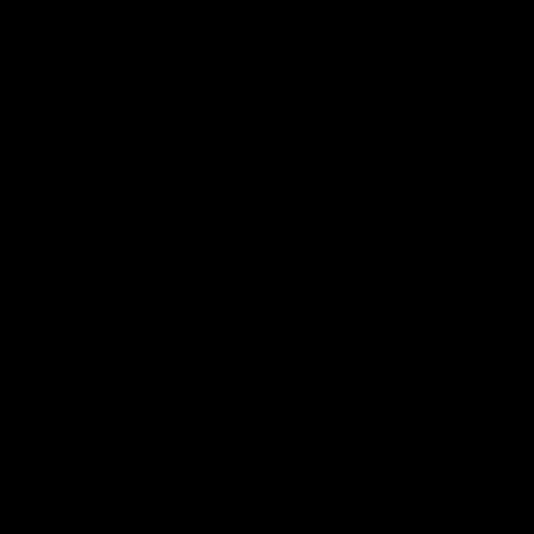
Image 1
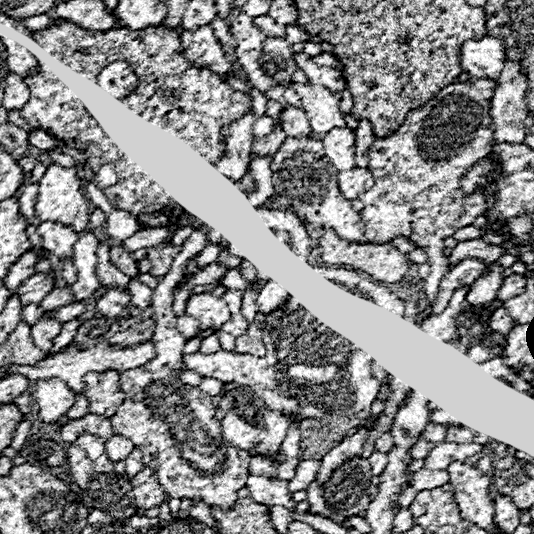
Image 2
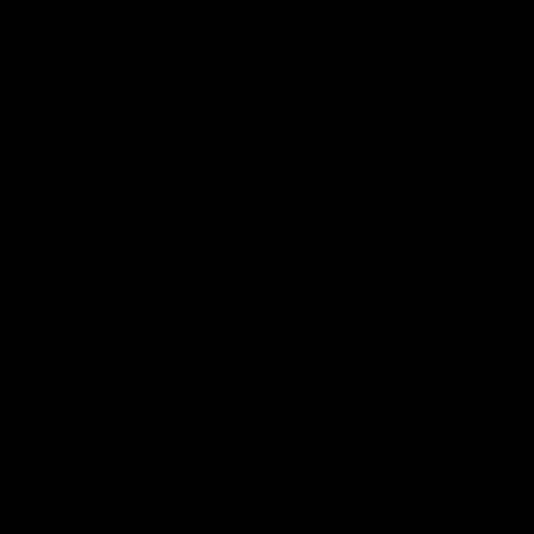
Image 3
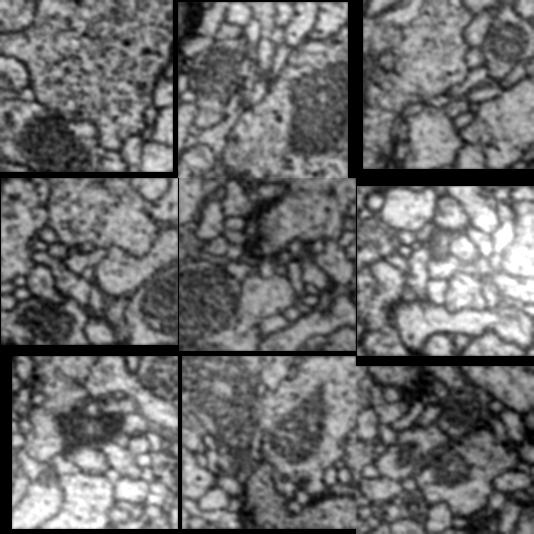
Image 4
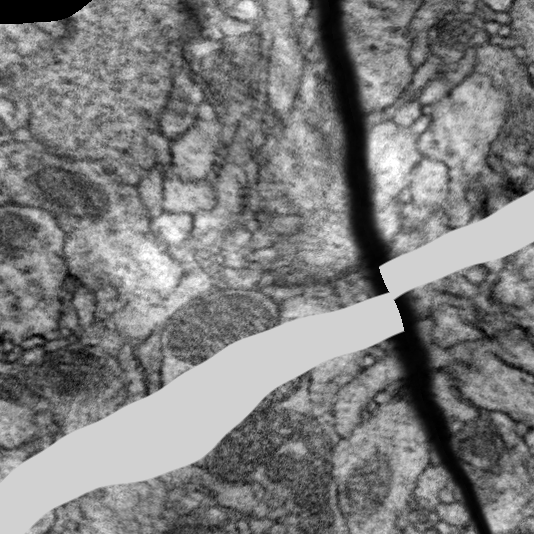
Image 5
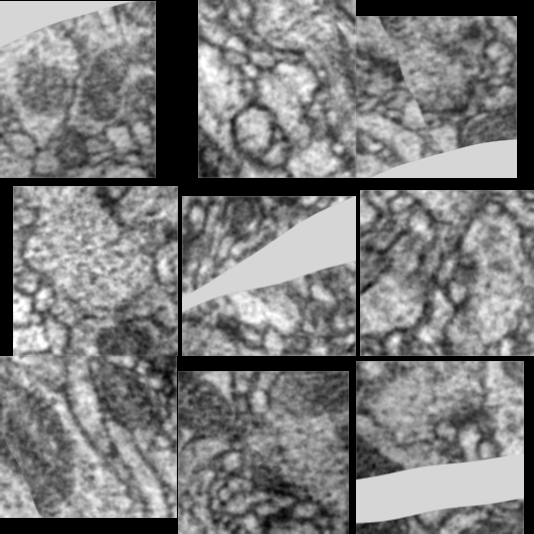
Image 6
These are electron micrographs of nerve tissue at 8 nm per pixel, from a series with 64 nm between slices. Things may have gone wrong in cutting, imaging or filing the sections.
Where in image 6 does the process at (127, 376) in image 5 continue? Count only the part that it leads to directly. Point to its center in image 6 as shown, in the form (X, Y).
(257, 399)

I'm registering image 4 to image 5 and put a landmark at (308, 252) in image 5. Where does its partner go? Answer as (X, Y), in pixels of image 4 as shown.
(267, 227)

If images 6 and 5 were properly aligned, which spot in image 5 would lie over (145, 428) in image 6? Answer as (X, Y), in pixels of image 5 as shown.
(223, 99)

